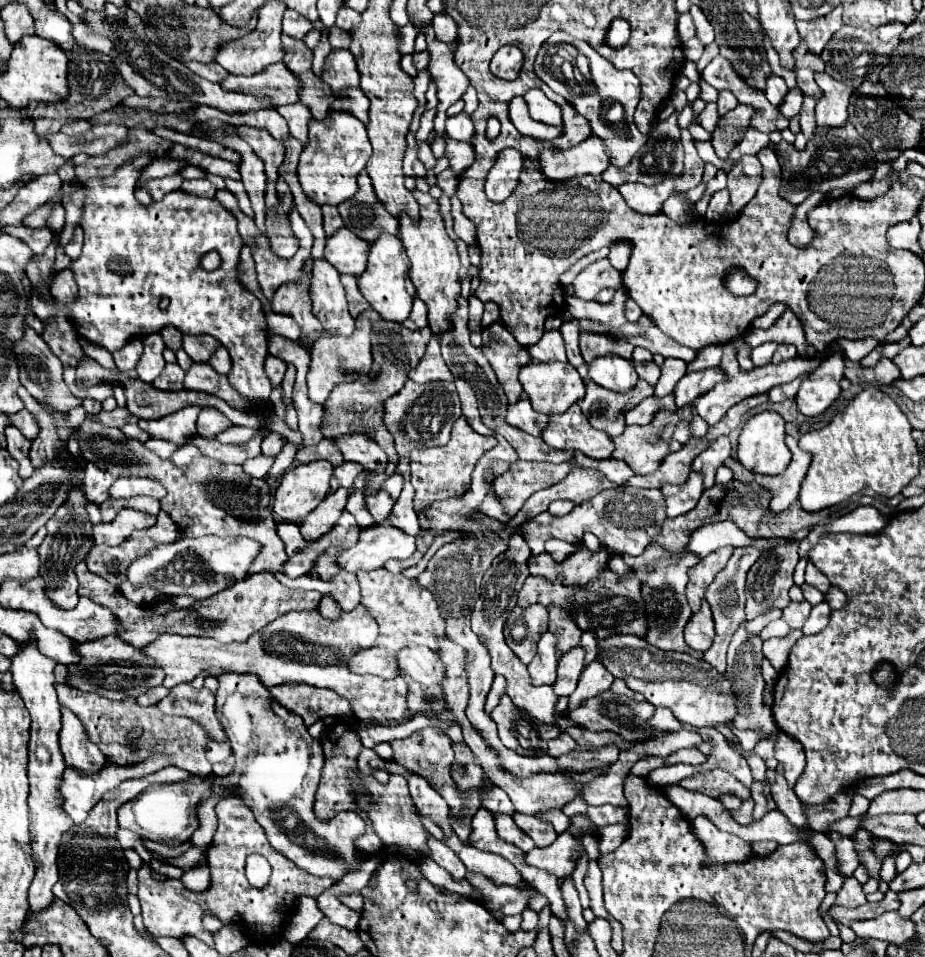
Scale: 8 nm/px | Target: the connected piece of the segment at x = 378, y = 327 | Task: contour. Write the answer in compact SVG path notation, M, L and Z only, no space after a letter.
M380 320L378 324L374 324L372 328L372 354L374 354L374 364L368 376L358 378L352 384L338 384L332 392L330 398L324 402L324 416L322 416L322 424L320 424L320 432L324 434L324 438L334 438L340 434L352 434L352 432L370 432L374 436L374 440L382 446L382 450L388 454L388 465L382 474L375 472L363 471L362 474L356 476L354 486L358 490L366 488L366 480L370 480L368 484L376 488L380 488L382 482L393 474L397 462L398 452L394 446L394 438L388 432L386 424L384 424L384 402L388 398L392 398L394 394L398 394L402 390L402 386L408 380L408 372L420 362L420 358L426 352L426 346L430 342L430 328L422 328L422 330L408 330L402 324L394 324L394 322L386 322Z

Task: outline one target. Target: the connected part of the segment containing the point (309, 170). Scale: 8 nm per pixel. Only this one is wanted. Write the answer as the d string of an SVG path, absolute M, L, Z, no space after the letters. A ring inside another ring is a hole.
M330 112L324 122L312 120L308 126L308 144L304 146L298 162L298 178L306 196L318 204L338 206L358 192L356 174L366 166L372 156L372 146L366 126L344 112Z

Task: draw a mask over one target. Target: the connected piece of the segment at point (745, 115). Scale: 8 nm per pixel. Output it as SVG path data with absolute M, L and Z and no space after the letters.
M740 104L718 120L716 130L712 132L712 146L720 160L728 160L730 150L736 146L736 142L740 142L754 114L756 114L754 106Z

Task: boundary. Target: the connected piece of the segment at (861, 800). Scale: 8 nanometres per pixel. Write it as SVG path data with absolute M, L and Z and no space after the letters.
M854 794L854 800L852 800L852 808L850 808L850 816L862 816L868 812L868 804L870 800L860 796L860 794Z

